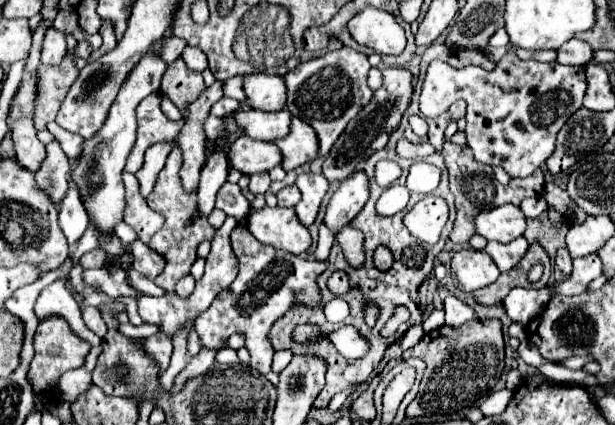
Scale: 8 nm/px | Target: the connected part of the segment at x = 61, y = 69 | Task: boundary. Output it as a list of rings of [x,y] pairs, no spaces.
[[[80,41],[72,52],[67,51],[62,66],[38,66],[38,94],[34,106],[34,126],[38,130],[44,130],[48,122],[56,120],[60,102],[64,100],[64,94],[68,94],[68,86],[76,80],[78,70],[74,68],[72,55],[87,60],[92,52],[93,48],[87,41]]]

